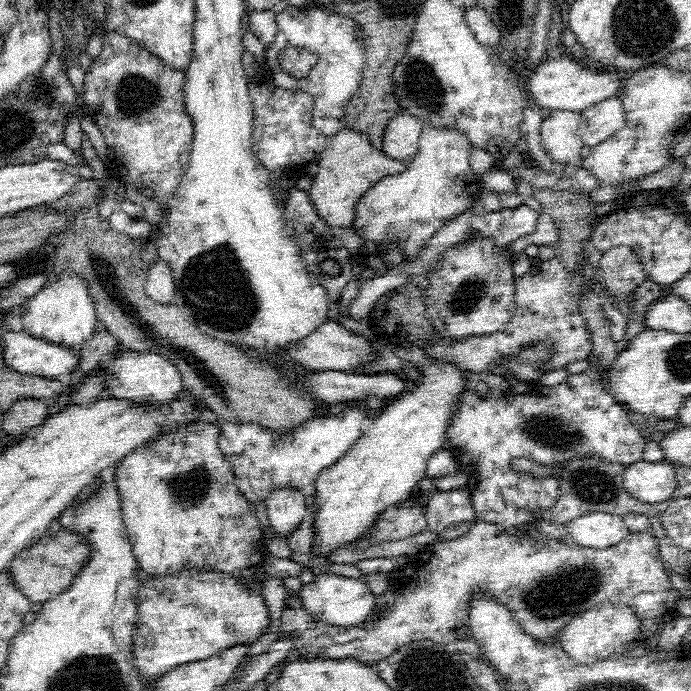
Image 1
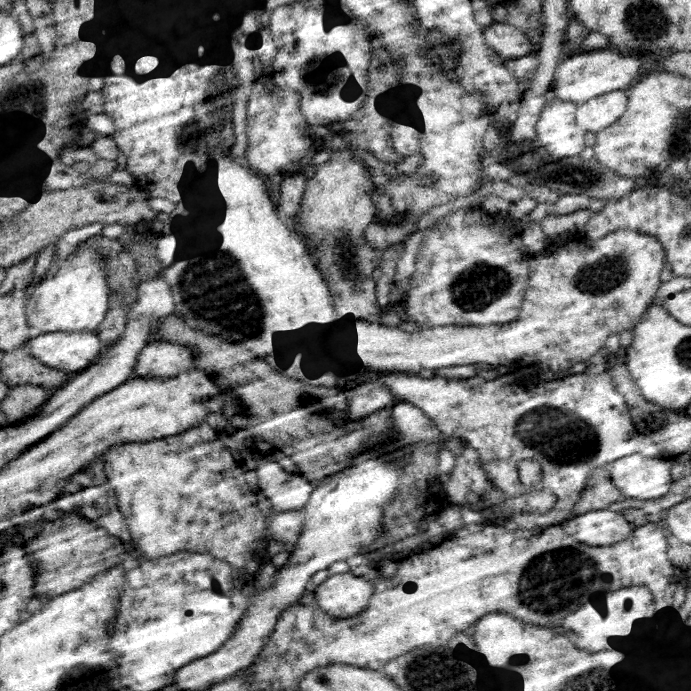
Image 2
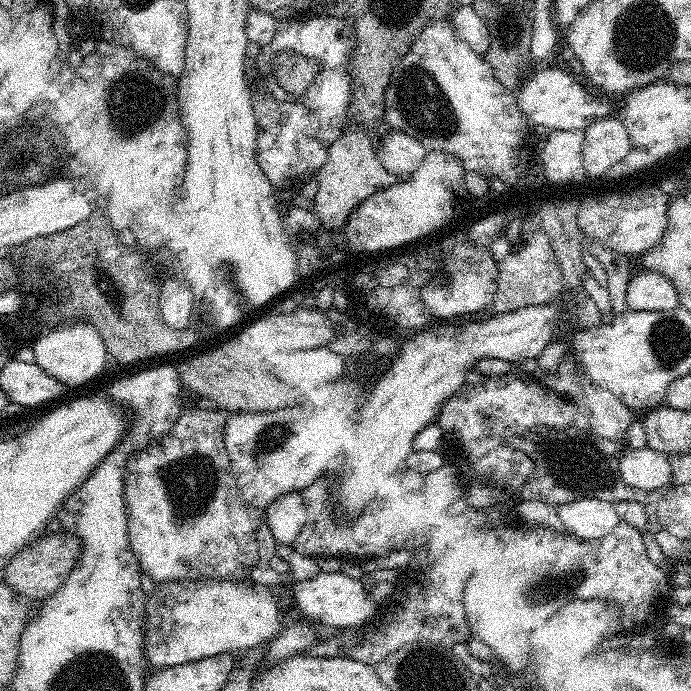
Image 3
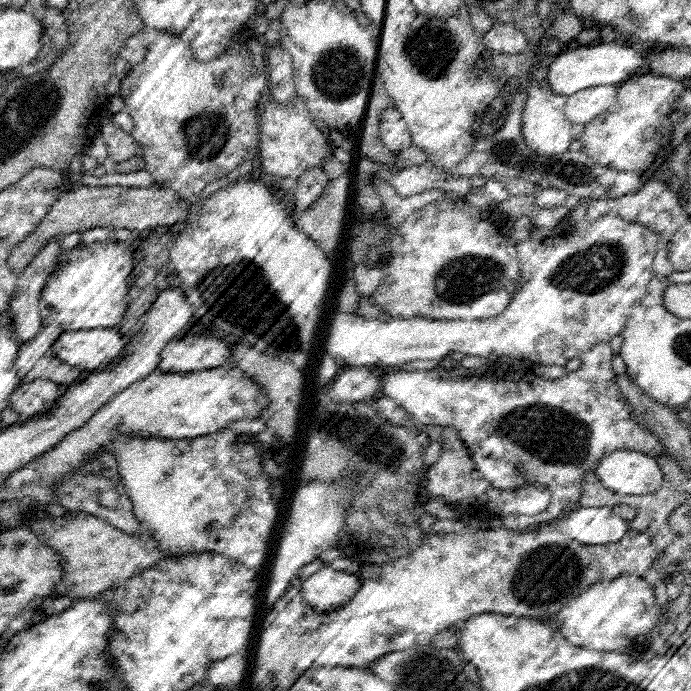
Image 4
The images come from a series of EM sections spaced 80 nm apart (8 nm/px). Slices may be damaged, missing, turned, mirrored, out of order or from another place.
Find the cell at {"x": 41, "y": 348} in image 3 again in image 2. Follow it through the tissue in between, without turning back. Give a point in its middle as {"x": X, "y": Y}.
{"x": 73, "y": 297}

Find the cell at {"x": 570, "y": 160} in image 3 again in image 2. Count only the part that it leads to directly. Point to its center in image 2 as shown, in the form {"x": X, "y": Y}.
{"x": 558, "y": 131}

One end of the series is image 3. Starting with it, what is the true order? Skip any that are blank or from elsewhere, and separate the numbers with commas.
3, 1, 2, 4

